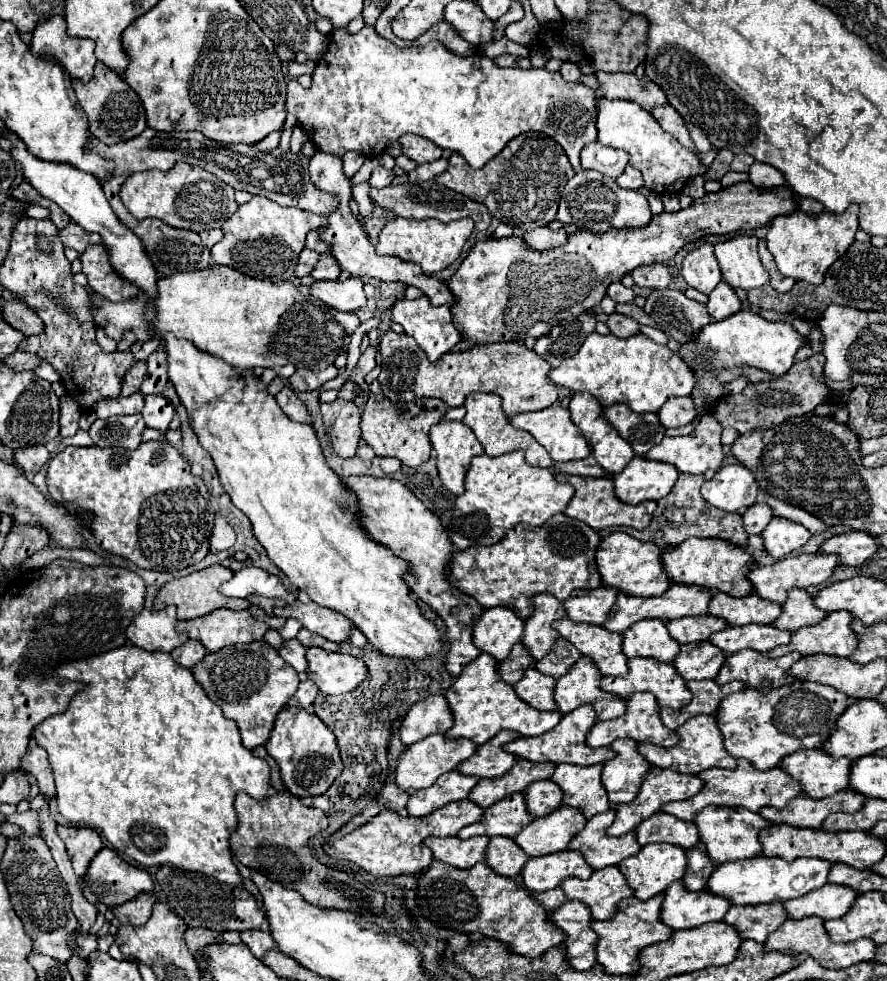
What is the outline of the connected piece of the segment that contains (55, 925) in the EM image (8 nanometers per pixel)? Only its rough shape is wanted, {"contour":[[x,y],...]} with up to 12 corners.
{"contour":[[9,838],[1,872],[33,950],[67,962],[71,896],[43,838]]}

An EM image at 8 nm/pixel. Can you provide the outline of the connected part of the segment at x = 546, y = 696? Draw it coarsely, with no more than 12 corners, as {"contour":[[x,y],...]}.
{"contour":[[527,668],[513,690],[535,710],[557,710],[555,678]]}

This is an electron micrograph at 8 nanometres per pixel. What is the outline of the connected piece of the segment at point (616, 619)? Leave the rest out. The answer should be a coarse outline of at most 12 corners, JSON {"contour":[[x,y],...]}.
{"contour":[[671,584],[657,598],[619,594],[603,628],[707,614],[711,592]]}

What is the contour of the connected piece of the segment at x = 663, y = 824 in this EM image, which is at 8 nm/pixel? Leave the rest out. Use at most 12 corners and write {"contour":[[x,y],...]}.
{"contour":[[657,812],[635,828],[641,846],[669,842],[693,848],[699,832],[693,822]]}

